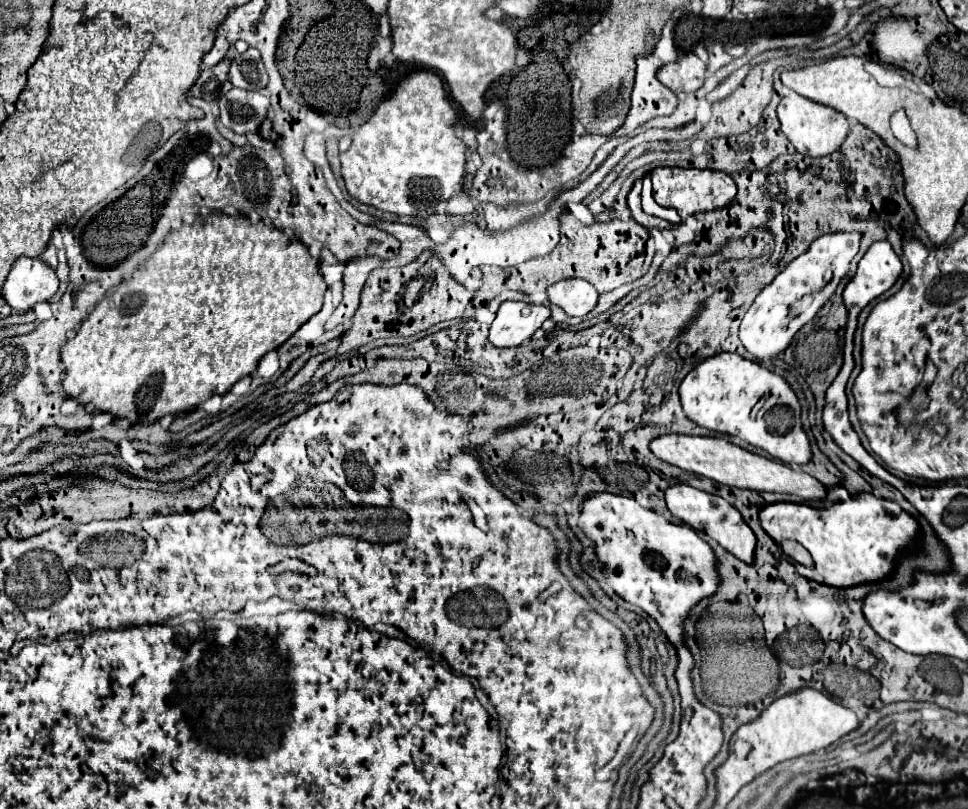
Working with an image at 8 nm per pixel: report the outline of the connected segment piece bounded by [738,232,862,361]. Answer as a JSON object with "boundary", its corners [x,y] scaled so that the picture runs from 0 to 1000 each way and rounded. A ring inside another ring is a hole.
{"boundary":[[[886,287],[855,288],[845,293],[833,313],[816,323],[812,333],[785,360],[762,407],[762,419],[775,439],[783,446],[795,446],[818,424],[824,407],[841,394],[847,379],[864,360],[870,340],[876,337],[876,328],[887,310],[889,293]]]}

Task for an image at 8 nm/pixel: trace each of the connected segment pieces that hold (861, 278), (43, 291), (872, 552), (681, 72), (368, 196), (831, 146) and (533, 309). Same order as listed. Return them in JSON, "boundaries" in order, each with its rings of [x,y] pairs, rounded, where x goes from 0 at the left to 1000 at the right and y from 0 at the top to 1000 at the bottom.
{"boundaries":[[[[917,298],[901,300],[895,315],[886,325],[886,335],[876,347],[870,370],[876,382],[874,412],[884,407],[886,387],[907,365],[917,360],[932,335],[928,315],[921,310]]],[[[21,318],[17,320],[6,350],[2,355],[2,367],[12,379],[12,384],[27,384],[39,372],[52,372],[60,360],[60,342],[52,328],[43,320]]],[[[901,609],[874,612],[860,629],[841,629],[829,622],[798,622],[783,632],[783,646],[798,669],[824,669],[841,691],[841,701],[820,696],[824,708],[860,726],[882,726],[919,711],[928,684],[942,676],[948,646],[924,619]]],[[[707,66],[700,75],[684,80],[678,90],[680,100],[692,112],[721,112],[727,103],[729,83],[717,66]]],[[[430,85],[419,93],[386,137],[386,142],[368,159],[364,179],[357,189],[351,189],[353,219],[357,234],[376,253],[384,253],[393,261],[421,266],[430,271],[442,271],[450,263],[455,248],[469,241],[471,231],[481,216],[481,179],[475,172],[473,140],[467,132],[455,93],[444,85]]],[[[814,112],[810,117],[810,122],[806,125],[804,147],[808,155],[808,164],[816,172],[816,177],[822,182],[822,187],[837,192],[837,194],[851,194],[851,192],[862,189],[870,179],[870,174],[878,159],[878,152],[870,140],[864,140],[862,135],[857,135],[853,130],[845,130],[820,112]]],[[[521,372],[506,402],[506,424],[512,429],[535,429],[548,419],[550,412],[560,404],[568,392],[568,379],[550,377],[541,372]]]]}

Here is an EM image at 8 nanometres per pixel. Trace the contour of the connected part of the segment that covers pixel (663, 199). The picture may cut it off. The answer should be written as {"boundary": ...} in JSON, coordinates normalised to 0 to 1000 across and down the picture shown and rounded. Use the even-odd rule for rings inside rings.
{"boundary":[[[680,206],[671,211],[674,226],[676,226],[676,248],[684,256],[698,256],[702,268],[709,271],[711,266],[717,266],[721,261],[731,258],[744,258],[750,256],[758,241],[760,229],[752,214],[746,211],[723,211],[723,209],[702,209],[702,206]]]}

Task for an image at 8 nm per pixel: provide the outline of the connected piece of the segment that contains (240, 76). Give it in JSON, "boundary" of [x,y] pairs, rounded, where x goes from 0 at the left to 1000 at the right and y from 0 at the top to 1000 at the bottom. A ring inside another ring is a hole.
{"boundary":[[[256,58],[256,63],[252,63],[240,73],[238,100],[242,108],[258,110],[258,112],[275,108],[277,93],[275,93],[275,85],[271,80],[267,61]]]}

